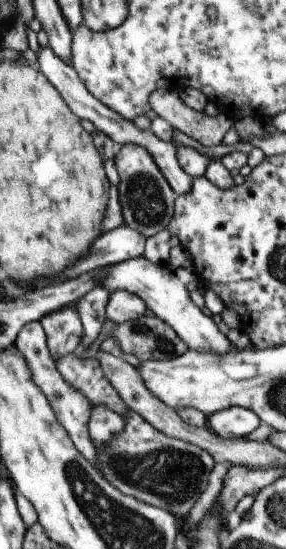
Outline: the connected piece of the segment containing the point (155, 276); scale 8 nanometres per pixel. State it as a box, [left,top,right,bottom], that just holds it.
[99,255,235,355]

